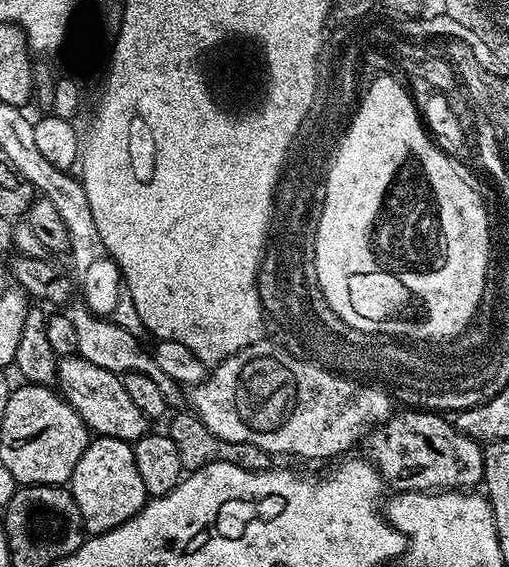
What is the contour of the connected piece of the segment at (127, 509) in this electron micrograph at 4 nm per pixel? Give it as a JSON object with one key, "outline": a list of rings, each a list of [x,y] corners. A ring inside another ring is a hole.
{"outline":[[[118,437],[90,440],[79,463],[75,463],[75,471],[67,485],[79,507],[86,534],[89,535],[106,533],[127,523],[147,504],[147,494],[135,463],[133,445],[128,441],[120,441]]]}

